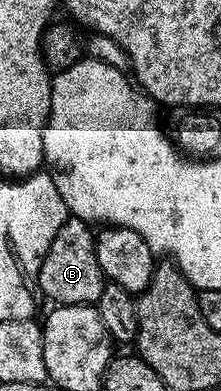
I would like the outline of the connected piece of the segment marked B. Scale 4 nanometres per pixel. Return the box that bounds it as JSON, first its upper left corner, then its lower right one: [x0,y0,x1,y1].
[39,217,105,305]

